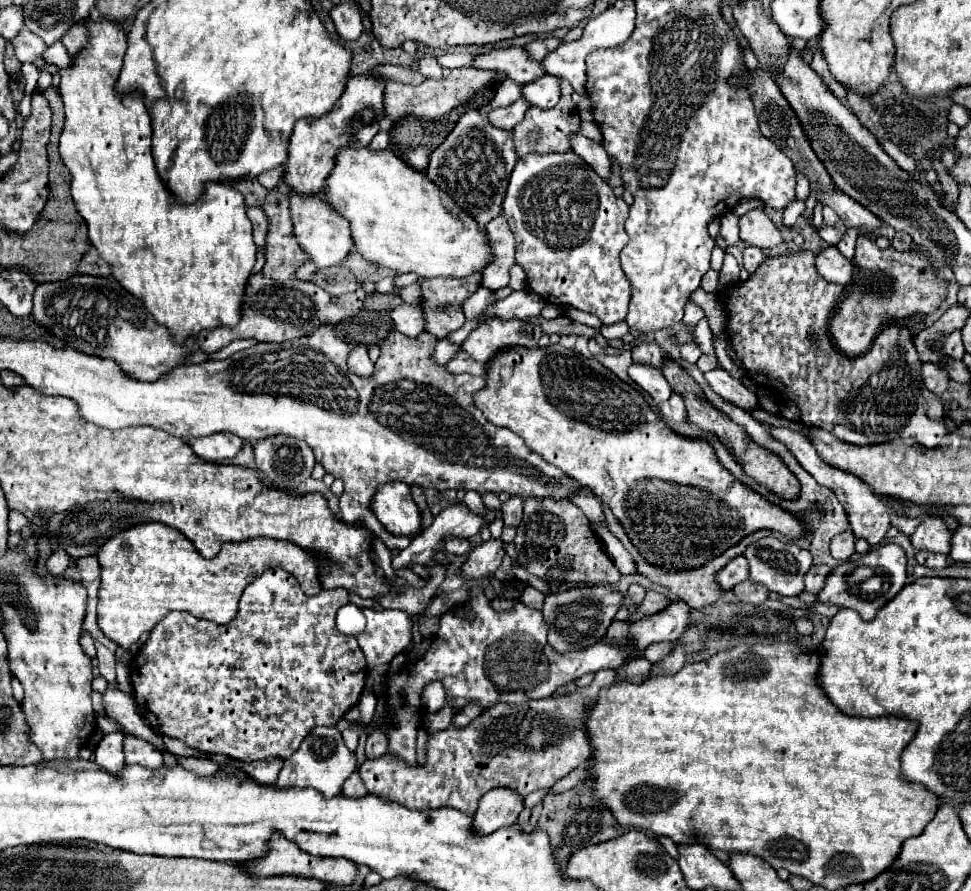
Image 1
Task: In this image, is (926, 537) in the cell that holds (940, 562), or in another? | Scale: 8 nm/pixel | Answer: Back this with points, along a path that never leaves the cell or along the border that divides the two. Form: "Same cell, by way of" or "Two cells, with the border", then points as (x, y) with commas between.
Two cells, with the border (915, 551), (925, 550), (948, 555)

